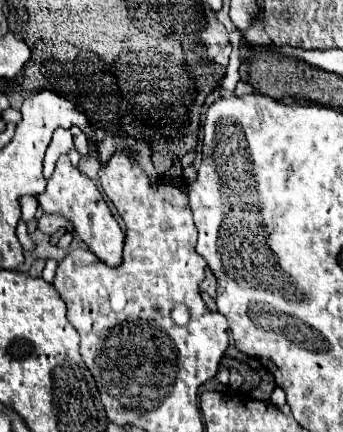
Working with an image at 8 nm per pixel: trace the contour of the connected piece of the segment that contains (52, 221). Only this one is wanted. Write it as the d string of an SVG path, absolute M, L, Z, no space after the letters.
M42 215L38 219L38 229L44 231L44 233L48 233L48 235L52 235L54 231L58 231L60 227L66 227L68 232L73 231L72 223L66 217L62 219L62 215Z

